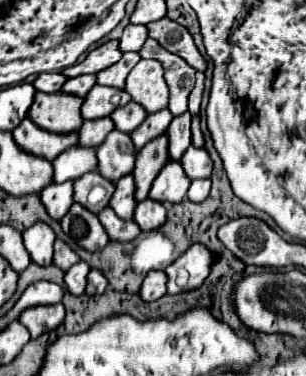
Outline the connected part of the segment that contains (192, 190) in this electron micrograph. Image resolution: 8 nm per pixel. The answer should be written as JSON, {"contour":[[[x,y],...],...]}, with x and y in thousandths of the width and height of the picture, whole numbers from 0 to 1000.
{"contour":[[[637,476],[637,481],[624,481],[611,524],[624,535],[637,535],[637,540],[657,540],[663,529],[676,529],[683,503],[690,503],[690,481],[683,476]]]}

